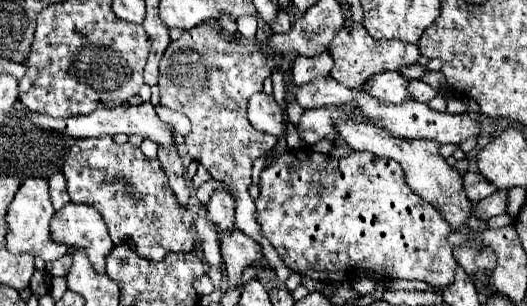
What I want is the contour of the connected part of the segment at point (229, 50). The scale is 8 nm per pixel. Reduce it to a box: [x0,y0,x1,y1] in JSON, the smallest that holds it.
[159,24,291,282]

